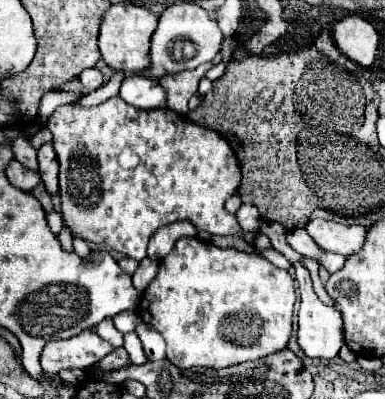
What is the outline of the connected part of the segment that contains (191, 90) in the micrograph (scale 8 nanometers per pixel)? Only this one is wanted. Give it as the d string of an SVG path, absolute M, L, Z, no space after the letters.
M203 64L195 70L183 70L177 74L163 74L159 78L159 84L163 84L163 88L167 88L167 108L187 114L187 102L189 98L197 92L197 84L203 78L203 74L211 68L211 64Z

